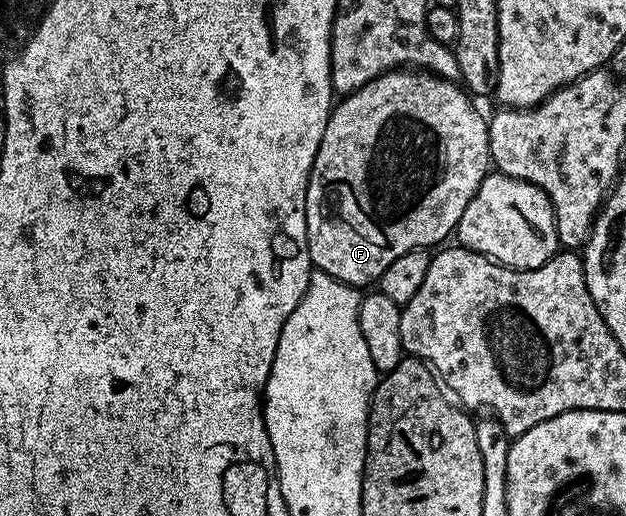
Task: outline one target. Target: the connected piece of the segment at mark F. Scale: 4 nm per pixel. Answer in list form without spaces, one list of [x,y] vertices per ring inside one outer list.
[[[429,70],[384,72],[354,92],[345,93],[335,103],[328,118],[328,126],[324,130],[324,138],[320,138],[320,150],[316,150],[316,158],[312,162],[306,191],[306,241],[310,251],[310,263],[317,271],[327,272],[332,278],[345,284],[373,285],[382,277],[384,270],[388,270],[388,266],[392,266],[392,262],[400,258],[400,254],[408,254],[417,248],[433,249],[443,243],[441,240],[449,232],[451,235],[457,229],[468,202],[472,202],[476,190],[492,168],[488,120],[474,109],[473,103],[475,101],[455,81],[446,80]]]

